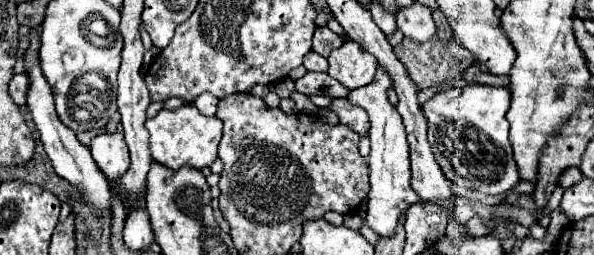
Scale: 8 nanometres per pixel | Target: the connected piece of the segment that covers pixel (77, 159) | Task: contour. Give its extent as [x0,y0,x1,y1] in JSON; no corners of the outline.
[25,29,111,213]

